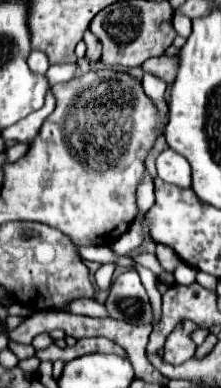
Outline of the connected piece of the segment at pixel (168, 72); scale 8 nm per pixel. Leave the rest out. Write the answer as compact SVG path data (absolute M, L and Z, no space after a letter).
M179 54L177 56L159 56L159 58L151 58L143 64L143 70L145 72L151 72L151 74L157 74L161 78L167 80L167 84L171 84L175 80L175 74L179 70Z

